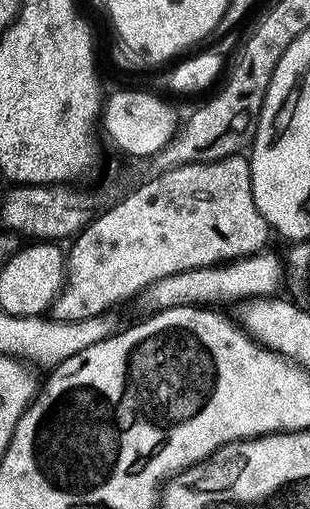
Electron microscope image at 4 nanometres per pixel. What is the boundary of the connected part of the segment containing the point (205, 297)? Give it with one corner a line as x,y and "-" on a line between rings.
262,251
256,255
248,255
245,258
233,259
225,263
217,263
214,267
198,267
197,269
189,269
181,273
173,273
169,277
161,277
157,281
153,281
143,291
139,292
137,302
143,310
144,316
156,315
158,311
165,309
173,309
174,307
194,307
196,305
219,305
215,303
227,303
232,301
240,301
250,299
252,297
272,296
278,291
278,287
282,286
285,279
285,263
270,251

